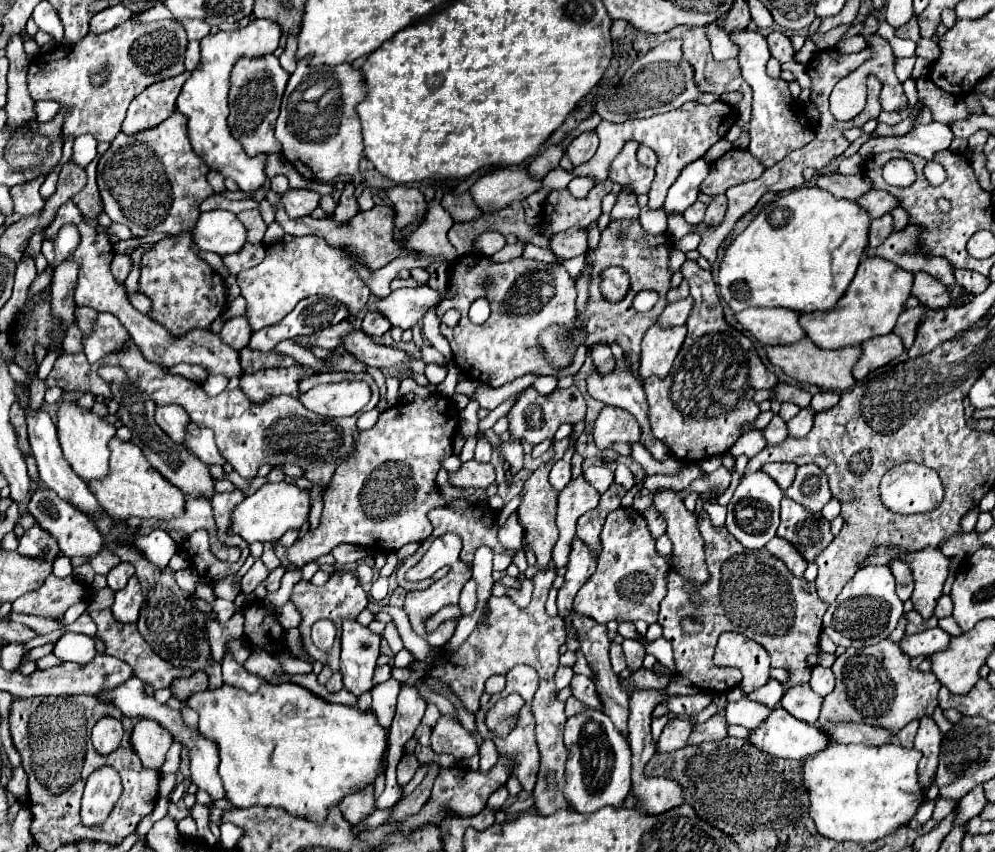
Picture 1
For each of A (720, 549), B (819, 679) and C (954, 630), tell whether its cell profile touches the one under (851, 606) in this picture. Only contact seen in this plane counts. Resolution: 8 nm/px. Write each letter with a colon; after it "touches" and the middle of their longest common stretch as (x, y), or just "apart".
A: touches (823, 617)
B: apart
C: apart

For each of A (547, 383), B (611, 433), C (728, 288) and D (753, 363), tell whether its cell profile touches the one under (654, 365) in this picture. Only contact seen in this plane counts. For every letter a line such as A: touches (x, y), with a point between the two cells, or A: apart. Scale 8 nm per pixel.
A: apart
B: apart
C: apart
D: touches (673, 361)

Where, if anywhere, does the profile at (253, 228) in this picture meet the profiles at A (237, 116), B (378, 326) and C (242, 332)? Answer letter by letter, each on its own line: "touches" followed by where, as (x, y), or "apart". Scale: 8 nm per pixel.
A: apart
B: apart
C: apart

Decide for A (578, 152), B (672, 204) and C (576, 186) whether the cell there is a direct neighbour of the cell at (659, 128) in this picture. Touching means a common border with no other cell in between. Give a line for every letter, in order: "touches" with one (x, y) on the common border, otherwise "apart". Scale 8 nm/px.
A: touches (595, 151)
B: touches (677, 177)
C: touches (581, 176)

